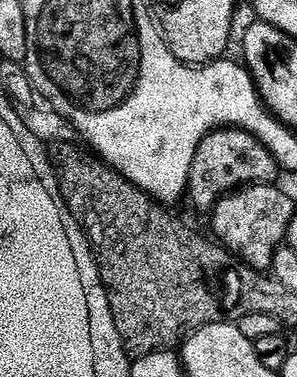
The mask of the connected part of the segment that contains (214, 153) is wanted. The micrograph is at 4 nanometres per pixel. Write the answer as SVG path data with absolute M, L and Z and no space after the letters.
M239 127L211 131L193 158L187 199L199 210L209 213L224 196L238 189L272 184L276 180L273 178L277 171L279 172L277 160L249 131L243 131Z

